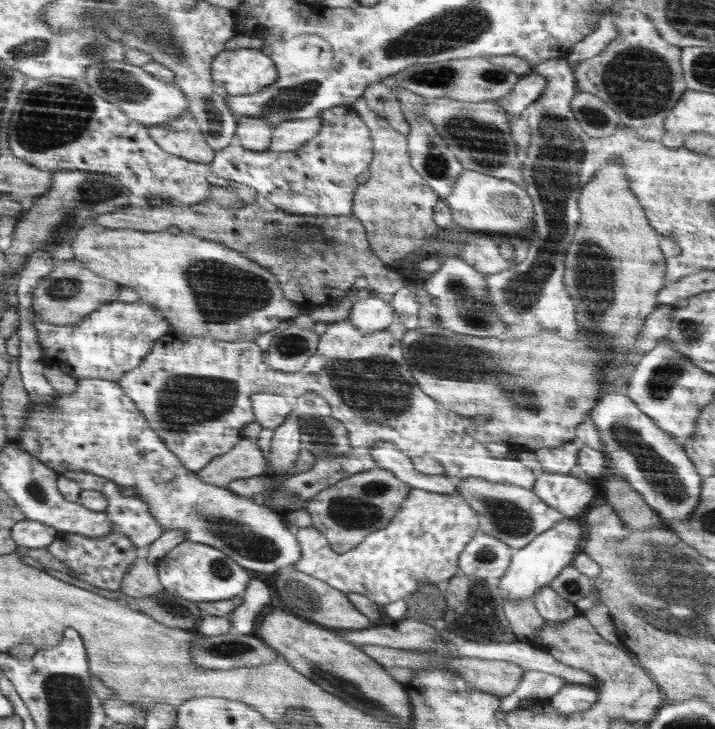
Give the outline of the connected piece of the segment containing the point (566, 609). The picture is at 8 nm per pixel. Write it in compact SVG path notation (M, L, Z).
M550 585L543 586L534 596L533 603L540 616L546 623L562 623L574 618L578 608L571 602L564 600Z

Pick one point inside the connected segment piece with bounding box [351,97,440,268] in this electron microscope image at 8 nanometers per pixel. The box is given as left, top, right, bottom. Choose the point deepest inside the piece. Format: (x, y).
(395, 205)

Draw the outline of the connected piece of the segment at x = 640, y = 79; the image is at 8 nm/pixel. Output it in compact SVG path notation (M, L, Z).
M624 8L617 12L615 25L618 29L614 40L598 55L580 61L573 69L577 80L577 91L599 96L619 116L620 122L635 130L645 140L664 138L664 118L678 102L679 96L686 92L681 67L681 48L666 42L656 30L649 16L637 10Z

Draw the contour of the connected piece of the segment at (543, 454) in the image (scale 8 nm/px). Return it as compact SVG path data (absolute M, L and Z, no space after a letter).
M575 437L574 440L565 442L564 446L544 447L544 450L534 450L534 453L545 471L568 474L570 469L576 466L578 451L583 445L583 442Z

